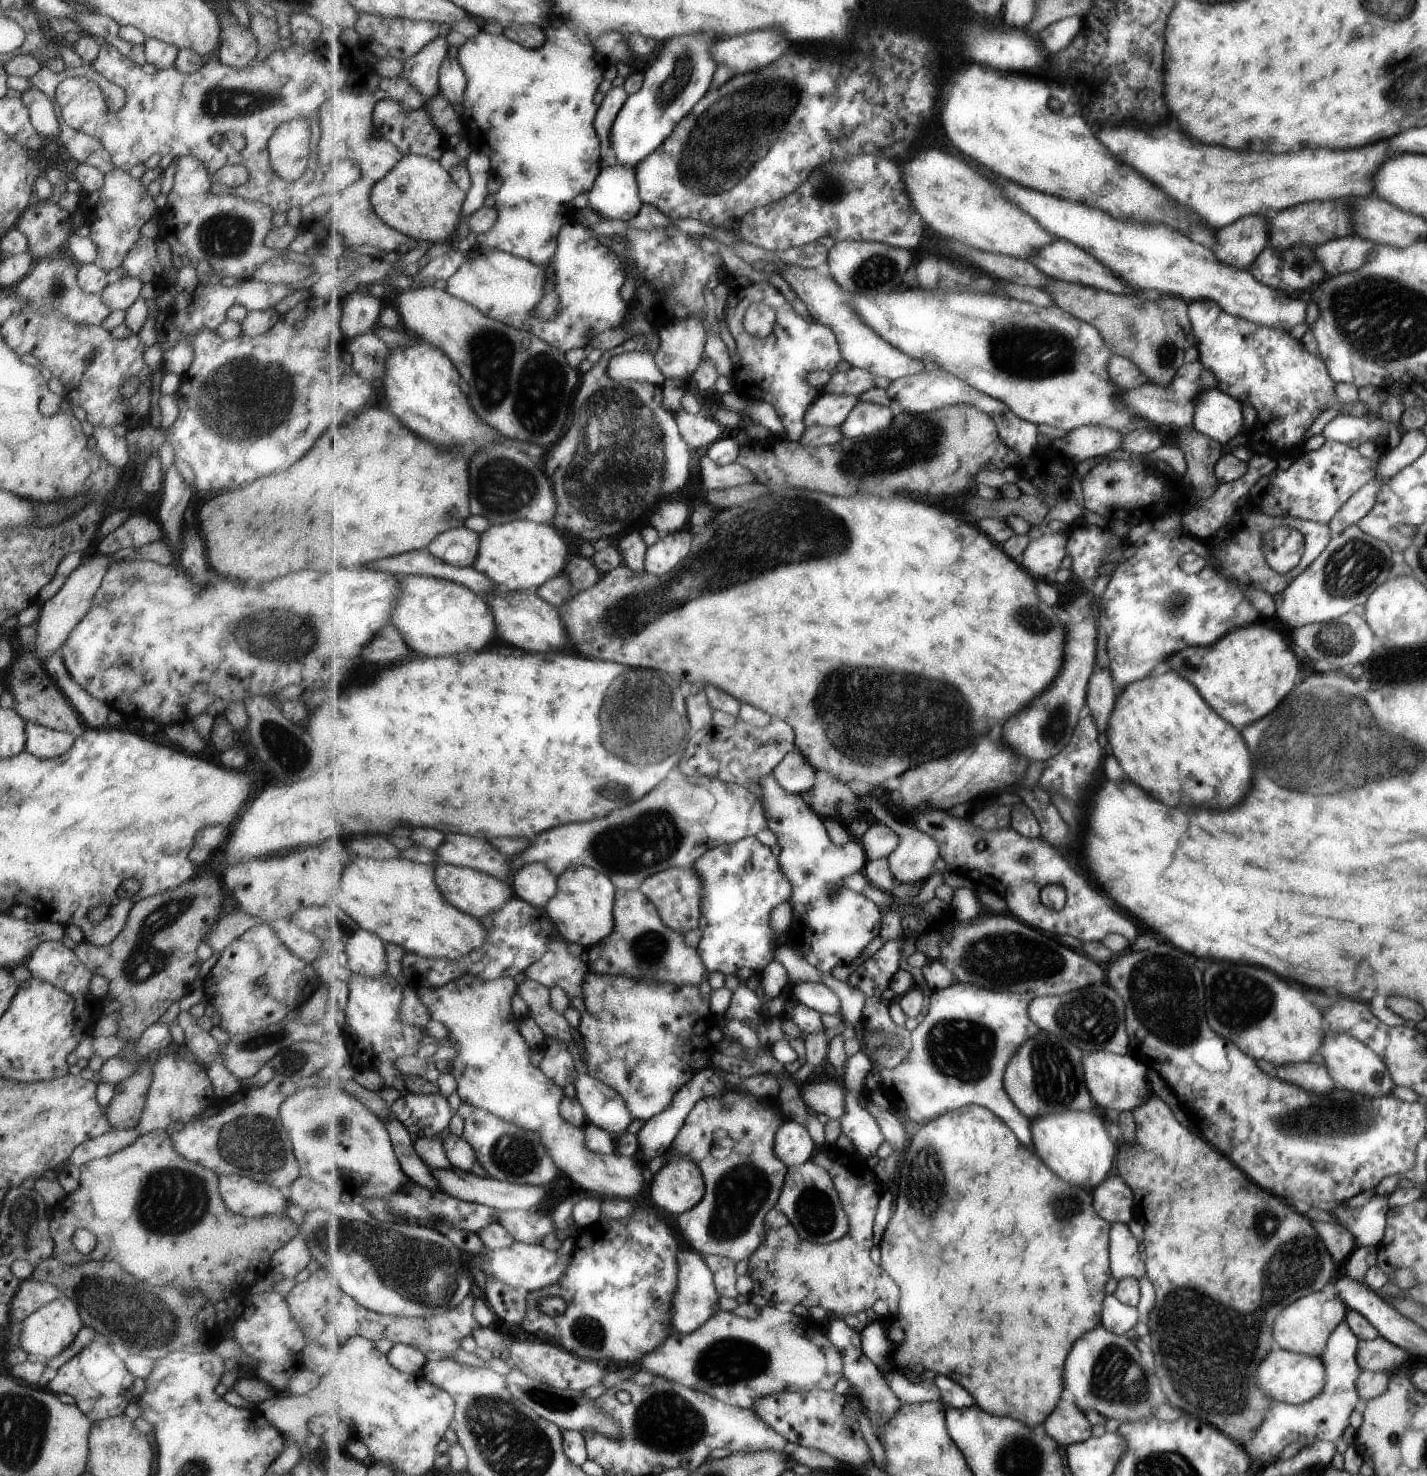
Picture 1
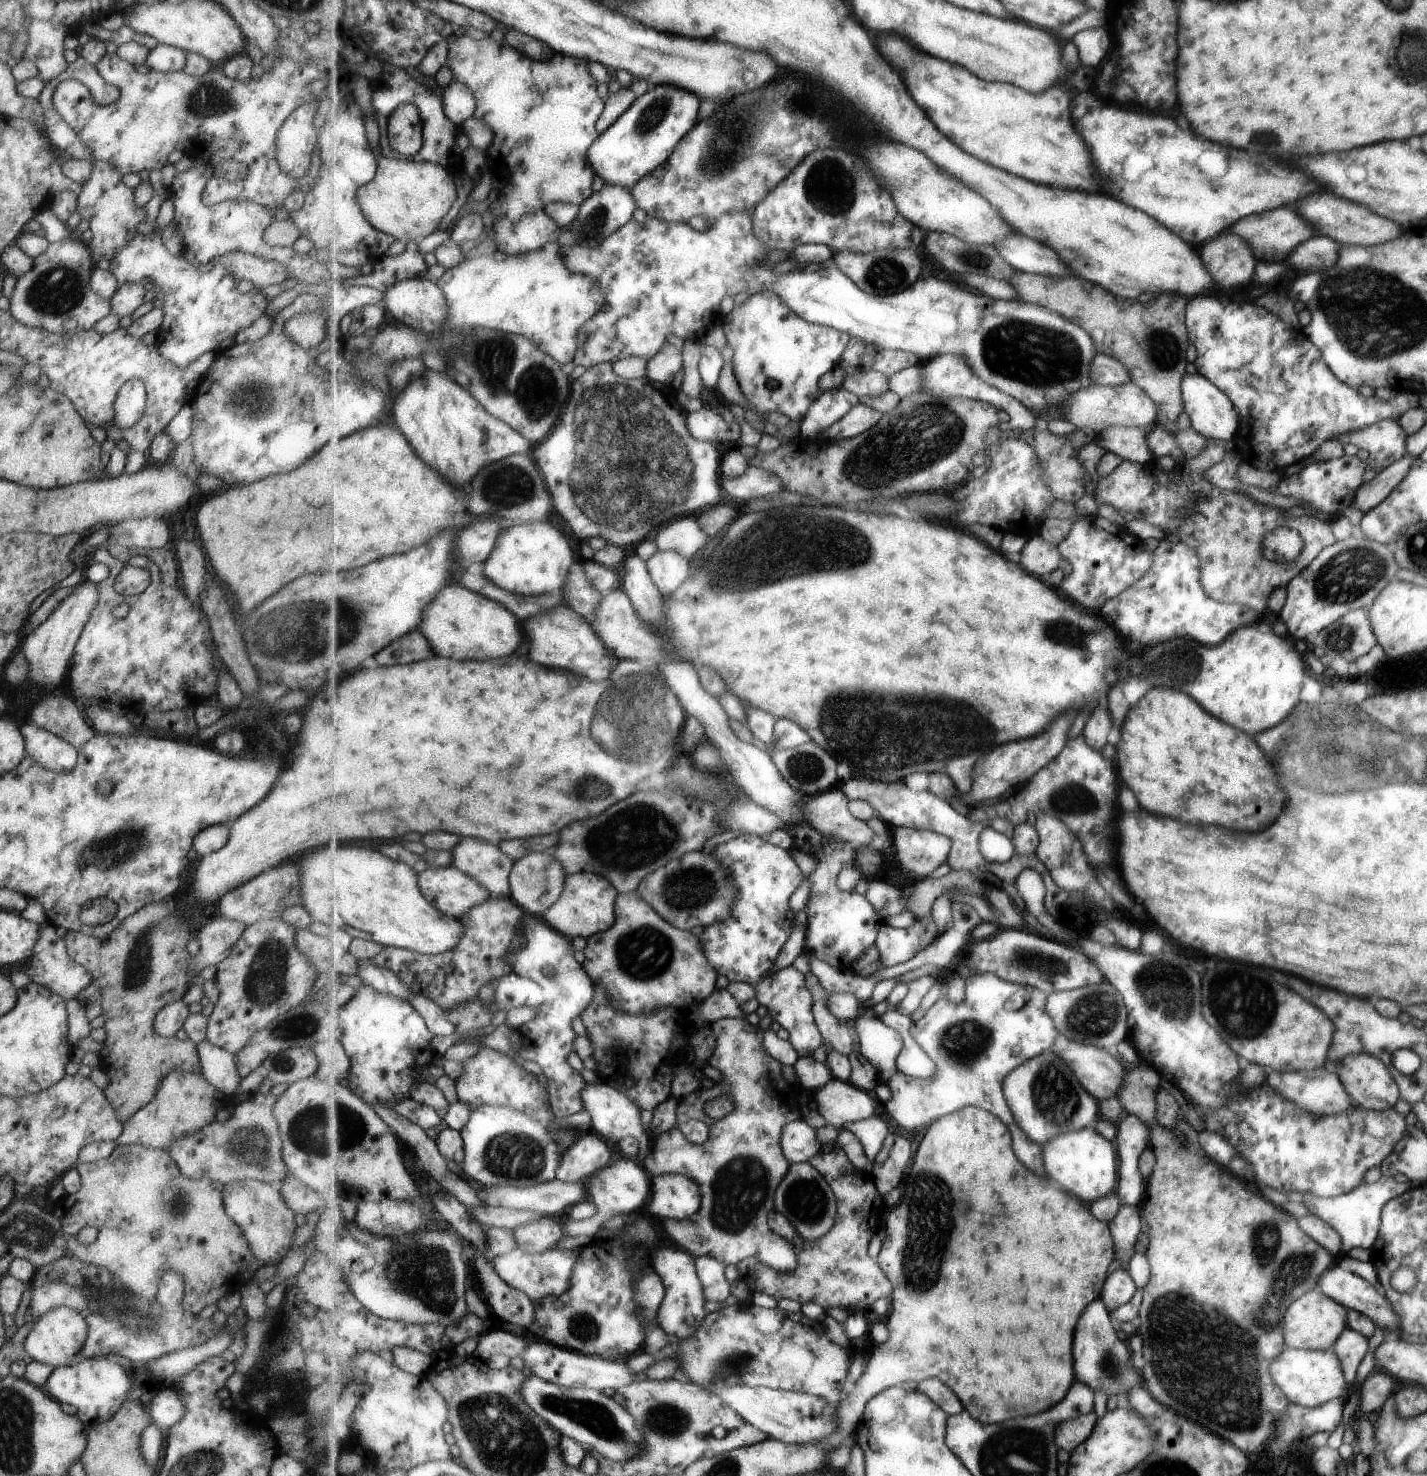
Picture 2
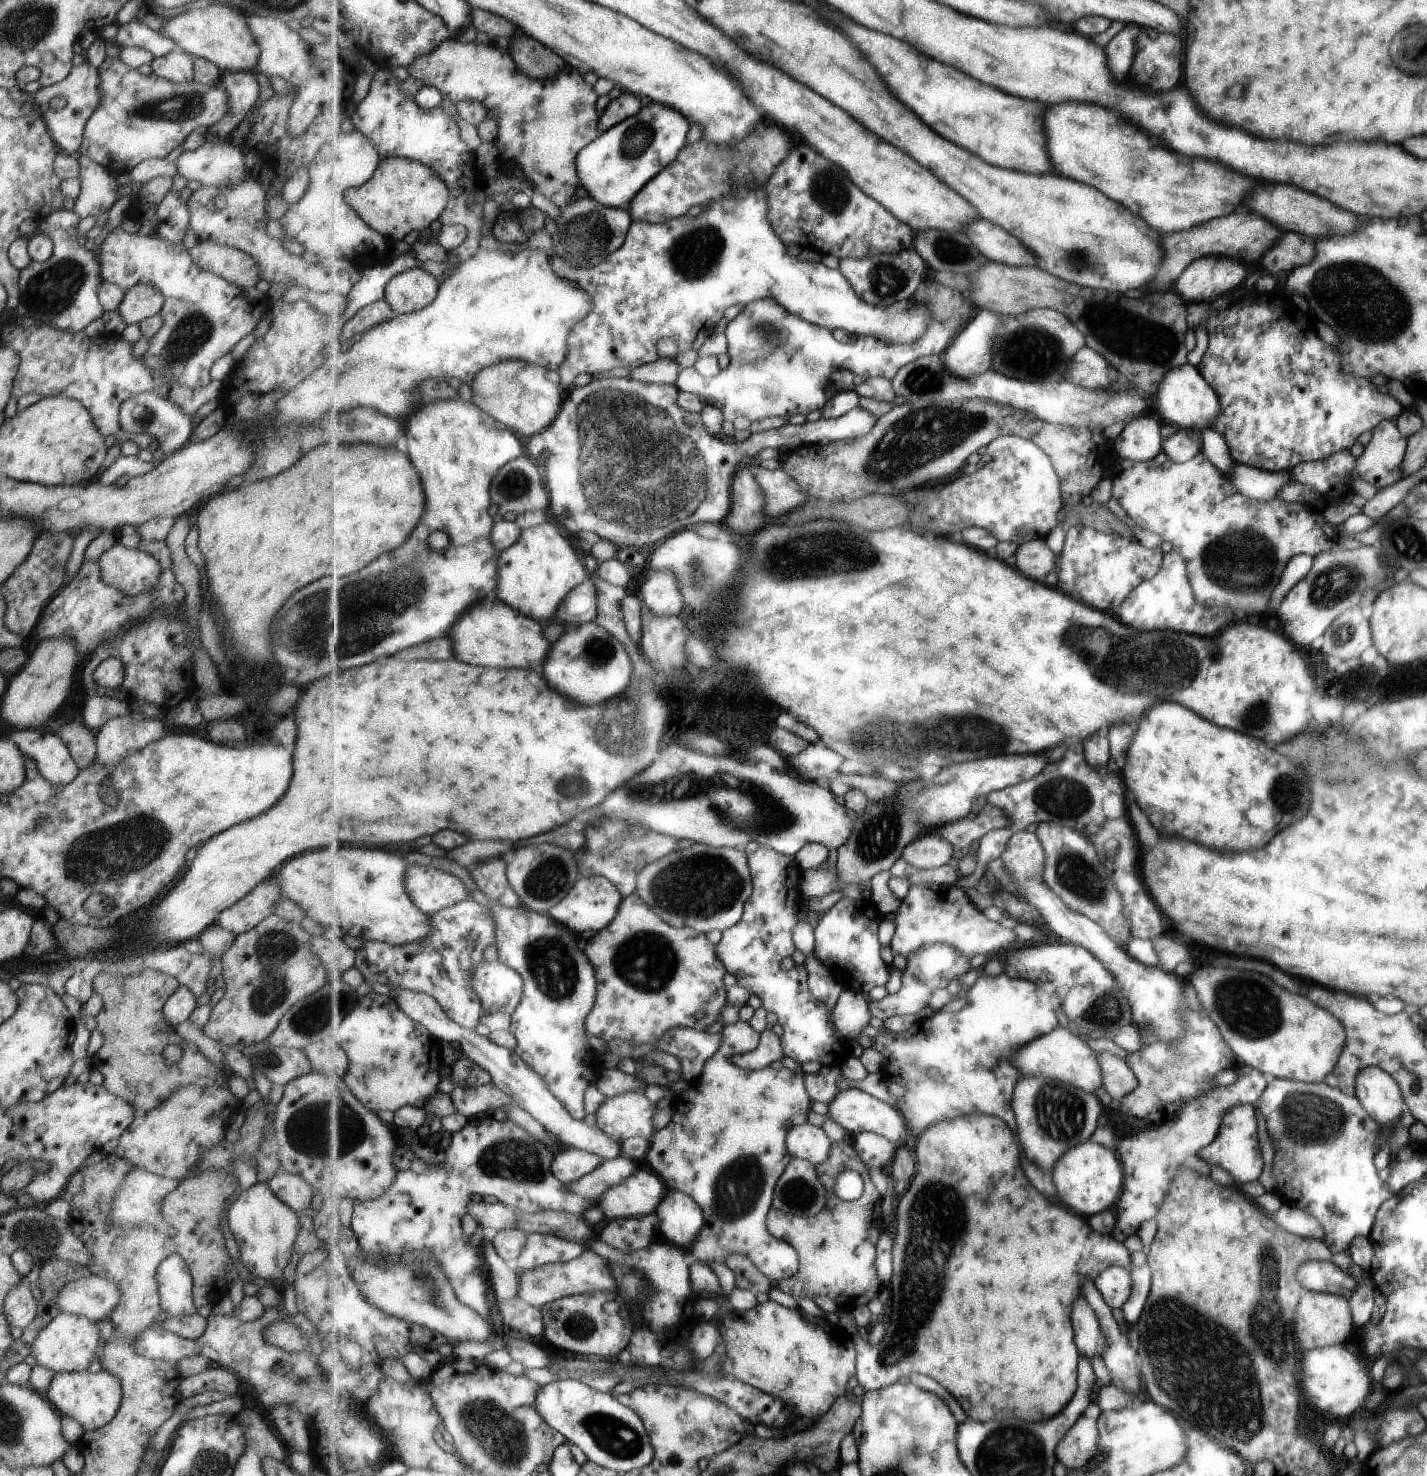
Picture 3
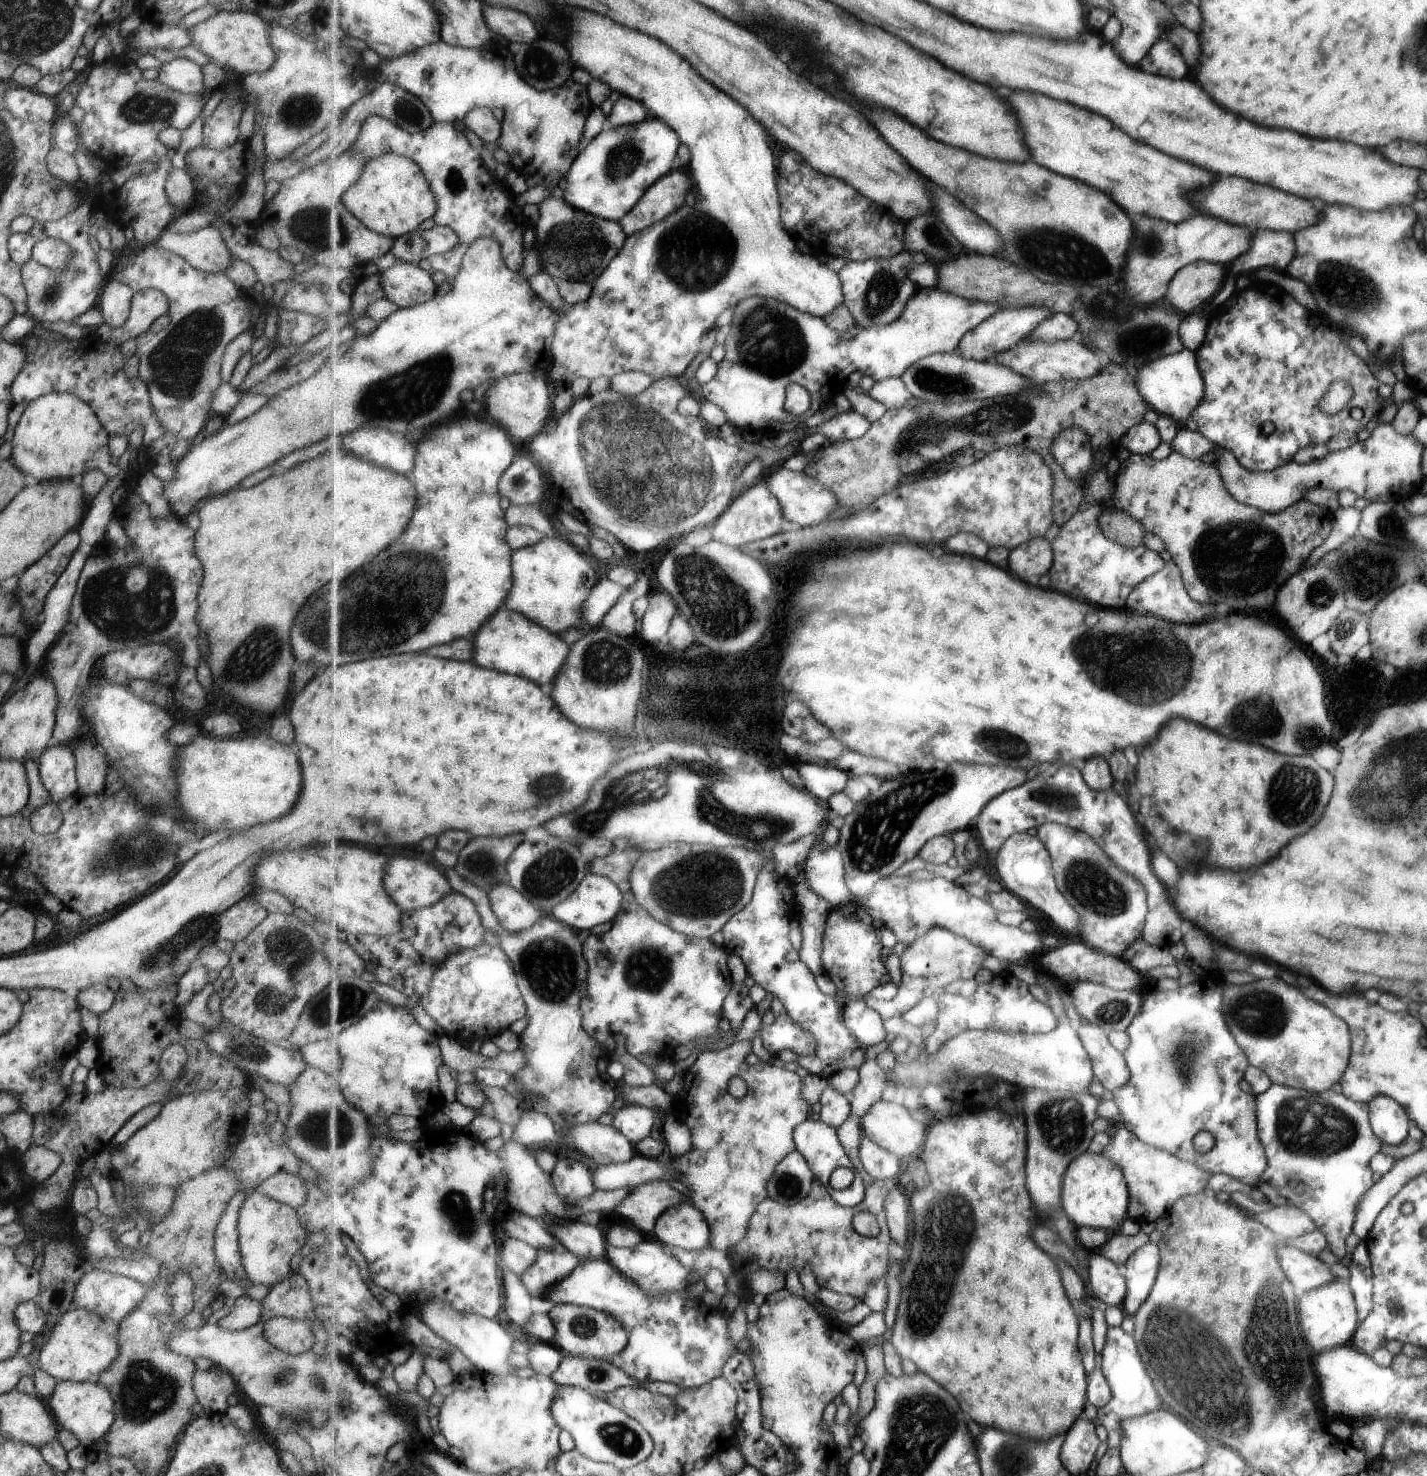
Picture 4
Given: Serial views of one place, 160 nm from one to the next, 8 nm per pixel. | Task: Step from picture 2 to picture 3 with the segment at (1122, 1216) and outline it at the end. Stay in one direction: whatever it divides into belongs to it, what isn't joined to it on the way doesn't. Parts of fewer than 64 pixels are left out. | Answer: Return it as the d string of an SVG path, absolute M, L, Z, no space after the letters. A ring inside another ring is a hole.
M1239 1065L1235 1068L1236 1078L1233 1084L1224 1088L1213 1087L1201 1100L1192 1100L1184 1104L1179 1118L1169 1123L1161 1123L1147 1132L1139 1132L1121 1138L1116 1152L1124 1166L1124 1191L1116 1208L1117 1224L1112 1235L1123 1242L1137 1231L1143 1220L1153 1218L1157 1206L1163 1202L1163 1194L1169 1186L1169 1180L1175 1180L1175 1170L1179 1166L1191 1168L1199 1174L1208 1174L1209 1165L1200 1157L1199 1150L1207 1146L1218 1133L1220 1118L1230 1107L1231 1102L1254 1104L1264 1090L1265 1076L1251 1066Z

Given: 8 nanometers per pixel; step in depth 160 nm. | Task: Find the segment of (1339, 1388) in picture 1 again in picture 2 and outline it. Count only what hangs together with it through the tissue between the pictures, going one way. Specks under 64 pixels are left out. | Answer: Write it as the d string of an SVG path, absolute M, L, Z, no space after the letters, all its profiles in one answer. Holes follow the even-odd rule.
M1346 1326L1339 1338L1331 1346L1343 1368L1345 1380L1351 1384L1355 1378L1355 1371L1359 1362L1367 1354L1367 1340L1362 1334ZM1341 1397L1311 1408L1289 1403L1276 1424L1276 1435L1270 1440L1273 1454L1277 1456L1285 1452L1291 1442L1309 1437L1315 1432L1333 1432L1341 1422L1341 1410Z

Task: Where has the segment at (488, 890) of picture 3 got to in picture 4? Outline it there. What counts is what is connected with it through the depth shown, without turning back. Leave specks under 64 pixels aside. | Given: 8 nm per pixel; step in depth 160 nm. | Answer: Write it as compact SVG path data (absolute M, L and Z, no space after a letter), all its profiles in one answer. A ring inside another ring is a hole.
M501 883L488 892L492 909L499 917L501 924L510 932L519 932L532 928L546 914L533 906L510 883Z

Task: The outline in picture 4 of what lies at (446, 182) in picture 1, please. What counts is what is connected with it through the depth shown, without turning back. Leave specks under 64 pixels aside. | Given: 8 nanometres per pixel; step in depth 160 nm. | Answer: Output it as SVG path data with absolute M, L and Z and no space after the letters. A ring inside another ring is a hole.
M391 152L365 165L359 180L345 192L344 203L370 229L394 239L408 235L427 219L433 219L438 209L432 185L421 165L412 158Z

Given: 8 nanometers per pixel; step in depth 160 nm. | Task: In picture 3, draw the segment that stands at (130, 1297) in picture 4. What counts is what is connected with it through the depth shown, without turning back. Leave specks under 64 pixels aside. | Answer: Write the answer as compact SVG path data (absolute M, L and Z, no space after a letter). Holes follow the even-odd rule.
M89 1274L65 1283L54 1303L59 1313L83 1315L95 1323L107 1318L117 1301L120 1301L120 1292L116 1285Z

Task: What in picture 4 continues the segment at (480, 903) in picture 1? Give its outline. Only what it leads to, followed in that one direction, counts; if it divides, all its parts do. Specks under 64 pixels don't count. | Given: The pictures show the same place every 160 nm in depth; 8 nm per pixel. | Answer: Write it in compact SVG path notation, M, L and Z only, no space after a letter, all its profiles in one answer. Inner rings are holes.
M391 858L388 870L385 886L405 911L433 906L454 890L446 874L417 858Z

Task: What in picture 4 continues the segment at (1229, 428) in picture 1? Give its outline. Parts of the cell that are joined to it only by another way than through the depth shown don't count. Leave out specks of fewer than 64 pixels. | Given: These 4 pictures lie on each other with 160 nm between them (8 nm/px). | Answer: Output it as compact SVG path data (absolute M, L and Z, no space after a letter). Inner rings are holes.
M1183 348L1178 353L1162 356L1155 360L1145 363L1141 367L1135 368L1133 371L1136 381L1137 390L1144 397L1145 402L1149 404L1157 415L1167 415L1174 418L1180 425L1185 422L1188 416L1191 416L1192 410L1200 403L1204 396L1204 381L1199 365L1196 363L1196 353L1189 349Z

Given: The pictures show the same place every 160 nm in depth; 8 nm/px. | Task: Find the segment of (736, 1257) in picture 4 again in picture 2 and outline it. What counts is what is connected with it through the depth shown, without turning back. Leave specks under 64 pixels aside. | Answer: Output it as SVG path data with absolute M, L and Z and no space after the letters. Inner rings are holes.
M837 1141L823 1144L823 1148L809 1162L823 1174L836 1192L836 1223L827 1235L810 1241L785 1214L771 1211L769 1224L796 1248L799 1264L792 1273L786 1273L763 1264L757 1257L749 1257L737 1264L740 1278L746 1280L753 1293L763 1292L777 1302L781 1299L791 1299L801 1304L814 1302L826 1312L837 1307L850 1313L855 1310L867 1311L873 1308L877 1300L893 1294L893 1283L875 1258L869 1257L871 1238L879 1230L885 1229L889 1207L883 1202L882 1193L871 1175L857 1168Z

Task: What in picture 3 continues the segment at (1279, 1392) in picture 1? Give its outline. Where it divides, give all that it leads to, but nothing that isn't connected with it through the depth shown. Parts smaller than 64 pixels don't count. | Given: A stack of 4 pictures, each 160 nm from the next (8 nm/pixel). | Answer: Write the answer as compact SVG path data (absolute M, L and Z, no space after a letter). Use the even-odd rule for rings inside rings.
M1341 1345L1317 1347L1304 1351L1301 1361L1301 1388L1307 1402L1321 1412L1345 1421L1350 1414L1362 1409L1370 1391L1369 1362L1354 1357Z

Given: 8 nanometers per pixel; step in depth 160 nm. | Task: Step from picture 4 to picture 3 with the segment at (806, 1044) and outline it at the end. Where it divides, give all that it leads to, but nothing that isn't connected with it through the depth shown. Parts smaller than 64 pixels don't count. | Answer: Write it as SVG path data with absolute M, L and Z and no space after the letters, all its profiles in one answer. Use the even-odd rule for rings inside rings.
M771 1028L765 1029L760 1035L760 1043L755 1050L735 1056L732 1062L741 1068L756 1071L773 1064L775 1060L781 1062L787 1057L782 1037L777 1036Z

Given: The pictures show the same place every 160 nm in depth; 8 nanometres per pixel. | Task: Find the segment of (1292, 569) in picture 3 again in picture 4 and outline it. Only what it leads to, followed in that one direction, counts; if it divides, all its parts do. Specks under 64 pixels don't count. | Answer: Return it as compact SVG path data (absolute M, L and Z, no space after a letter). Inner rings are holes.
M1339 507L1333 511L1332 516L1330 533L1318 547L1311 550L1303 567L1317 564L1328 550L1337 548L1343 541L1356 535L1361 518L1360 511L1353 507Z

